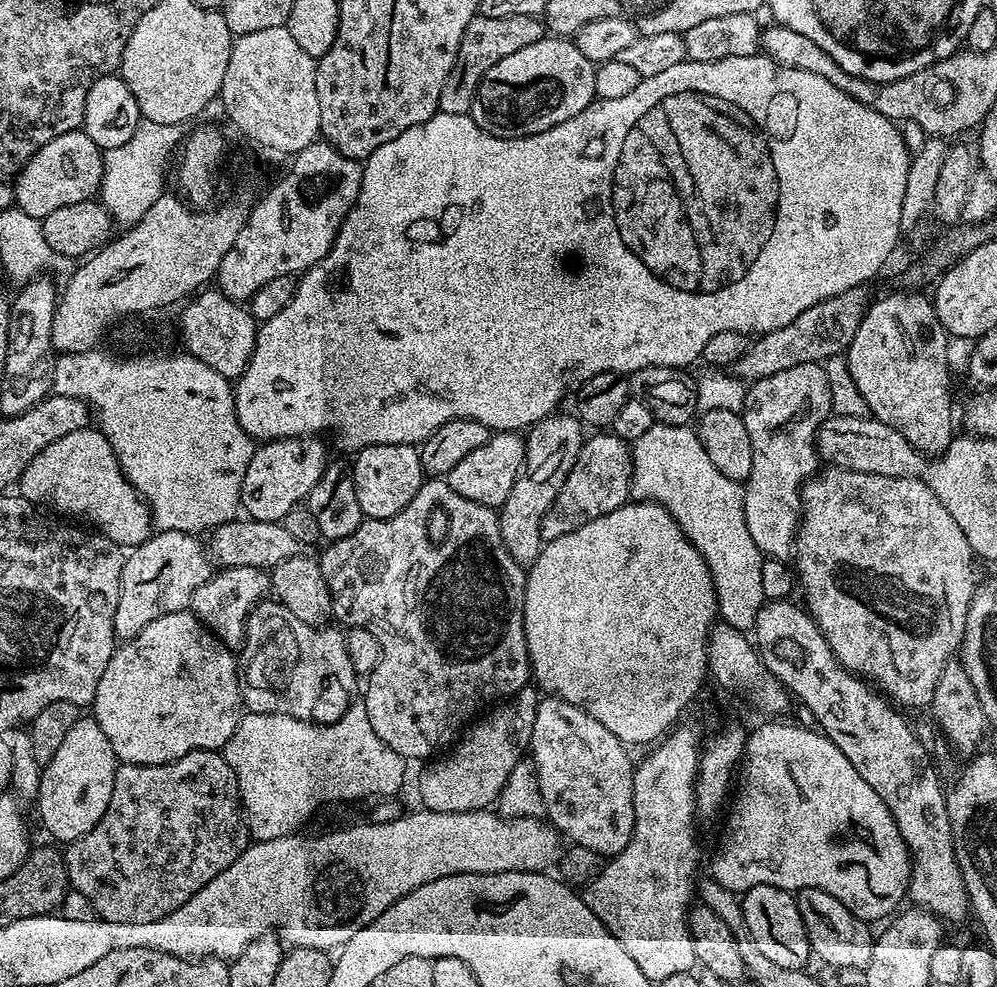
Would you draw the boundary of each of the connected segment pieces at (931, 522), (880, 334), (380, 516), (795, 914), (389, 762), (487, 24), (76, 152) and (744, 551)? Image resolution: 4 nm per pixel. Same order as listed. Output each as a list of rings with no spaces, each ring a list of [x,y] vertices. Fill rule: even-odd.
[[[835,466],[825,467],[801,488],[800,510],[802,515],[796,529],[794,572],[798,577],[799,587],[800,584],[804,587],[805,601],[803,600],[803,603],[806,605],[807,611],[812,613],[816,625],[822,630],[830,650],[836,655],[843,668],[865,681],[871,682],[889,701],[895,702],[901,709],[927,709],[934,698],[934,686],[938,686],[938,678],[942,674],[942,670],[948,665],[949,660],[957,655],[960,642],[964,638],[966,614],[970,610],[972,595],[975,594],[978,583],[976,572],[972,569],[974,553],[970,542],[966,542],[966,534],[962,534],[962,526],[958,526],[958,522],[954,522],[954,518],[950,518],[946,506],[942,506],[942,502],[938,502],[938,498],[930,490],[930,486],[926,486],[920,480],[905,476],[851,472]]]
[[[916,290],[891,291],[886,293],[885,296],[877,295],[873,299],[862,318],[862,322],[858,326],[858,332],[854,334],[854,338],[850,342],[846,353],[850,377],[853,378],[855,386],[858,386],[858,390],[861,391],[862,396],[868,403],[869,413],[875,419],[886,422],[886,426],[898,430],[898,434],[902,434],[902,438],[906,438],[906,442],[910,442],[910,446],[914,446],[917,450],[924,453],[925,456],[931,458],[945,452],[954,438],[954,431],[952,432],[952,376],[948,373],[948,343],[950,343],[950,337],[945,332],[942,322],[938,322],[936,305],[929,297],[927,300],[924,294]]]
[[[375,444],[359,449],[355,456],[351,461],[354,491],[367,519],[385,520],[398,514],[424,485],[426,473],[420,453],[411,444]]]
[[[754,886],[743,893],[744,921],[748,927],[748,939],[753,940],[777,966],[786,966],[786,970],[804,970],[808,967],[808,958],[813,955],[812,947],[802,922],[802,914],[796,905],[796,897],[789,889],[778,886]]]
[[[354,702],[350,704],[349,708],[347,709],[347,711],[344,712],[342,717],[338,720],[333,721],[330,724],[318,724],[316,721],[296,719],[290,715],[278,715],[272,712],[249,712],[247,711],[246,713],[243,713],[241,715],[239,723],[236,724],[234,734],[232,734],[230,739],[228,739],[227,742],[224,744],[224,747],[221,749],[220,753],[224,761],[226,761],[226,763],[230,766],[230,768],[234,770],[235,772],[236,784],[239,786],[242,814],[247,821],[252,822],[252,820],[256,820],[256,832],[254,828],[254,836],[256,840],[260,840],[260,841],[270,841],[270,840],[273,840],[274,838],[282,838],[282,837],[286,837],[289,835],[293,835],[294,833],[297,833],[301,829],[299,827],[317,810],[318,806],[322,802],[340,802],[342,800],[358,800],[360,798],[368,798],[370,796],[376,796],[375,798],[395,797],[397,795],[396,792],[404,784],[404,780],[406,778],[406,766],[408,766],[407,759],[403,755],[401,755],[401,753],[397,751],[397,749],[393,745],[386,744],[381,738],[378,737],[378,734],[375,733],[374,726],[371,725],[370,718],[367,717],[365,706],[362,702]]]
[[[477,14],[462,34],[462,42],[456,55],[456,64],[450,70],[450,74],[442,86],[439,111],[446,114],[469,115],[476,97],[476,87],[486,74],[486,70],[490,70],[490,66],[494,66],[494,62],[502,62],[502,58],[507,58],[508,55],[522,50],[525,46],[534,46],[534,42],[545,39],[545,36],[546,24],[540,16],[514,14],[513,16],[494,18]]]
[[[83,130],[67,132],[54,142],[46,142],[24,163],[24,169],[14,180],[14,204],[25,212],[28,218],[43,218],[60,206],[91,200],[99,193],[104,173],[104,152],[89,138]]]
[[[653,422],[650,430],[642,434],[631,445],[632,454],[632,491],[631,499],[636,502],[662,504],[676,520],[678,526],[686,534],[688,541],[702,554],[706,566],[712,575],[716,587],[719,617],[731,628],[742,633],[755,629],[756,619],[766,603],[762,594],[762,566],[765,557],[754,546],[754,538],[750,538],[750,530],[746,530],[744,517],[744,490],[741,481],[726,478],[714,462],[710,462],[710,454],[702,446],[696,436],[695,427],[670,426]]]

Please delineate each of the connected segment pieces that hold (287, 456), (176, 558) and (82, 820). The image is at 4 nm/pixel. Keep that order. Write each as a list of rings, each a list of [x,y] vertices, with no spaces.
[[[291,436],[285,440],[270,440],[261,443],[246,466],[246,478],[242,478],[240,508],[243,511],[248,511],[245,513],[253,520],[283,521],[286,510],[290,510],[298,503],[307,501],[308,491],[312,489],[314,482],[318,482],[318,478],[322,478],[324,469],[330,460],[322,441],[323,439],[320,438]]]
[[[157,531],[124,557],[118,586],[118,606],[114,610],[114,633],[127,642],[150,622],[166,614],[183,612],[192,603],[194,590],[214,574],[214,564],[205,545],[190,532]]]
[[[81,718],[70,726],[62,746],[54,758],[43,765],[40,773],[40,796],[34,801],[40,807],[40,820],[56,840],[71,842],[82,838],[106,814],[110,794],[114,794],[114,774],[118,761],[110,738],[102,734],[102,726],[94,718]]]

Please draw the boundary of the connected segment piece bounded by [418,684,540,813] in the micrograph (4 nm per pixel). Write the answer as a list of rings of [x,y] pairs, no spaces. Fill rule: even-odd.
[[[527,684],[512,702],[501,703],[485,713],[484,718],[479,717],[453,745],[448,756],[431,761],[421,774],[418,784],[421,805],[427,811],[440,813],[466,813],[491,807],[509,779],[510,770],[531,743],[539,701],[539,688]]]

